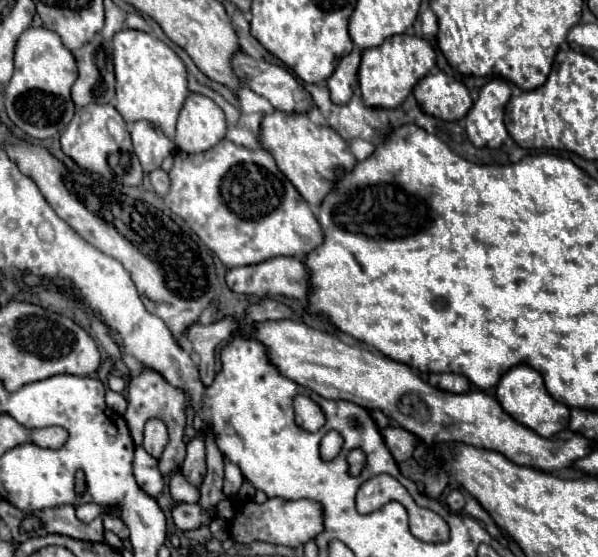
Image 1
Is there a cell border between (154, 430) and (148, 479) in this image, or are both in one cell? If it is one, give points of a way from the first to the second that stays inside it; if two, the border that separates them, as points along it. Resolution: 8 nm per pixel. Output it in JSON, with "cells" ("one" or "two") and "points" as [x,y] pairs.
{"cells":"two","points":[[142,445],[145,448],[145,451],[147,451],[147,453],[151,455],[151,457],[154,457],[158,460]]}

